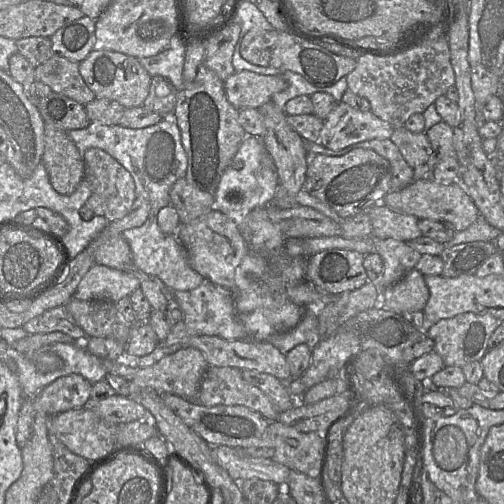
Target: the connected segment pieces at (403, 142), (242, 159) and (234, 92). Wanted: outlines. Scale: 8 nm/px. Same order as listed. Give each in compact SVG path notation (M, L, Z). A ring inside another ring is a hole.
M399 126L394 128L390 139L412 168L426 163L432 151L425 132L413 133L404 126Z
M247 135L233 159L232 165L224 172L215 193L214 209L235 219L238 225L255 208L273 206L279 178L263 141L253 135Z
M248 70L236 71L224 81L227 99L238 110L258 109L275 93L287 88L288 82L281 75L261 75Z

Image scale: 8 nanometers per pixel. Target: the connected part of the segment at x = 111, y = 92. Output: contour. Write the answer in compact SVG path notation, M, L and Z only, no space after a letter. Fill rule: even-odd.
M92 50L88 57L79 63L79 71L96 98L107 98L117 101L125 108L142 106L149 94L152 77L141 65L139 59L134 56L111 50Z

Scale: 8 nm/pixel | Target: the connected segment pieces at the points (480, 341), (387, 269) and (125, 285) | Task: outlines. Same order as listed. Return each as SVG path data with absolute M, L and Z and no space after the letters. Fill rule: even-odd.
M466 312L452 318L441 319L434 324L428 324L426 332L434 342L433 351L442 358L444 365L462 368L470 362L481 361L488 352L489 339L499 322L492 315Z
M372 236L374 251L383 261L383 271L375 282L382 292L398 282L407 272L415 269L422 254L407 242L392 238L380 239Z
M94 264L77 286L74 298L116 303L140 287L140 277L105 265Z

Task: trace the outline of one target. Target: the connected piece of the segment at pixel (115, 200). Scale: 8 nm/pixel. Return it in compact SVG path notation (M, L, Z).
M100 148L87 149L83 160L84 179L88 187L103 200L103 217L109 223L122 219L136 199L136 187L131 174Z

